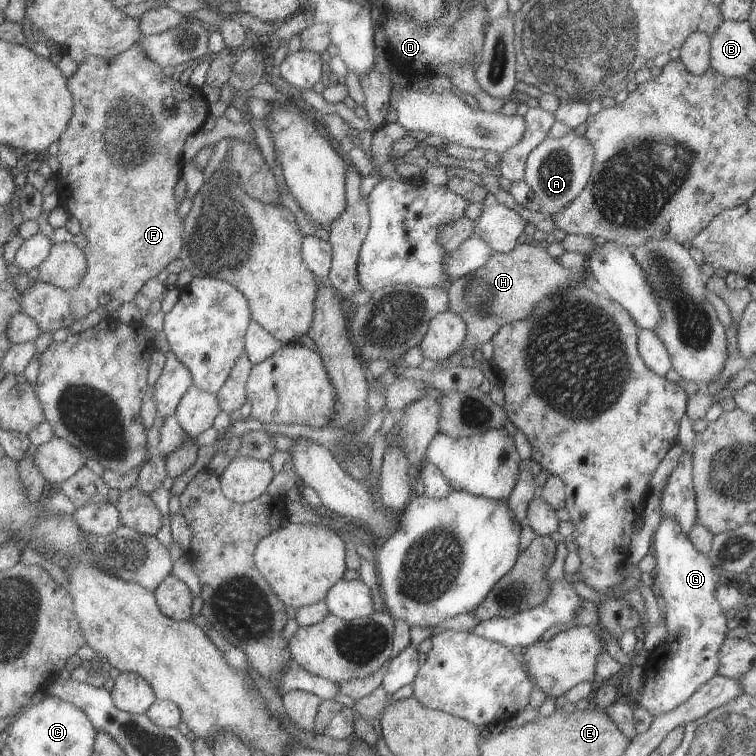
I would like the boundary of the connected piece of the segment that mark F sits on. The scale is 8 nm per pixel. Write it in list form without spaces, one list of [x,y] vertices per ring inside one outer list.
[[[139,43],[134,44],[130,49],[127,49],[115,58],[104,59],[89,57],[86,61],[78,65],[78,71],[67,79],[67,88],[70,90],[73,97],[73,114],[66,131],[60,136],[60,150],[57,154],[57,158],[62,168],[56,173],[56,190],[60,205],[65,208],[70,217],[76,217],[80,221],[81,232],[88,237],[88,244],[83,249],[87,257],[88,273],[77,288],[63,290],[54,285],[36,280],[32,288],[21,296],[22,311],[36,322],[42,333],[54,333],[62,328],[70,329],[75,321],[84,319],[90,312],[99,308],[98,297],[101,293],[109,294],[112,298],[118,299],[121,303],[135,300],[141,287],[144,286],[148,280],[158,276],[171,262],[181,256],[184,243],[184,222],[183,218],[178,214],[178,209],[181,204],[178,204],[178,200],[176,200],[174,188],[181,179],[183,172],[183,146],[188,136],[194,136],[203,129],[203,125],[210,115],[210,105],[207,103],[203,92],[198,88],[191,87],[190,85],[185,86],[173,80],[168,70],[164,70],[164,68],[148,58]]]

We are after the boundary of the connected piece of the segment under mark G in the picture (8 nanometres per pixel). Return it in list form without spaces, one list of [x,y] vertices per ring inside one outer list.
[[[664,519],[658,526],[653,547],[656,560],[653,589],[666,602],[664,620],[669,636],[664,640],[662,646],[647,653],[642,660],[645,666],[645,680],[636,704],[646,708],[656,718],[680,707],[696,693],[696,690],[717,675],[720,667],[719,653],[722,644],[727,640],[726,634],[729,629],[724,615],[725,611],[715,595],[718,586],[728,582],[731,577],[712,565],[710,558],[701,554],[692,545],[688,536],[684,535],[680,526],[673,519]]]

